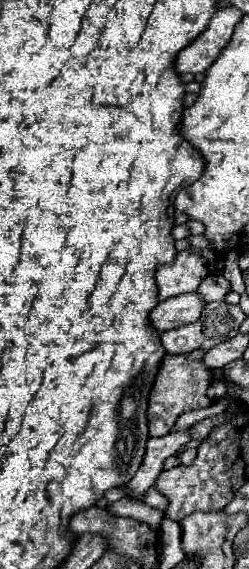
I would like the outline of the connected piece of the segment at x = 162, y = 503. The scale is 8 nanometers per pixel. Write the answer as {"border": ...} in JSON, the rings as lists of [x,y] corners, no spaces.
{"border":[[[154,486],[146,492],[144,500],[146,500],[146,504],[148,504],[148,506],[158,508],[158,510],[162,510],[162,512],[166,512],[166,508],[168,508],[168,500],[166,500],[160,492],[156,492],[156,488],[154,488]]]}

